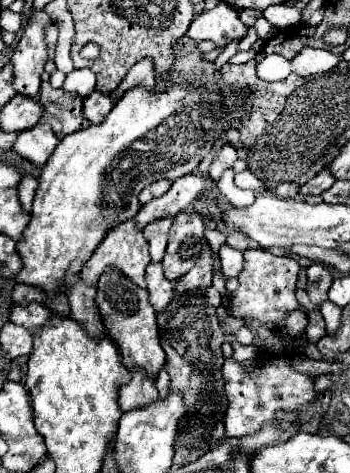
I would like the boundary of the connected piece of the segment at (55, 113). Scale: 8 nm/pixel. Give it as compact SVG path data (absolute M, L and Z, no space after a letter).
M41 83L41 93L39 93L37 101L43 107L43 115L41 115L39 123L51 125L51 129L55 131L55 135L59 139L63 139L67 133L75 133L75 131L87 129L91 125L83 117L81 111L65 111L61 105L51 103L51 85L49 83Z

